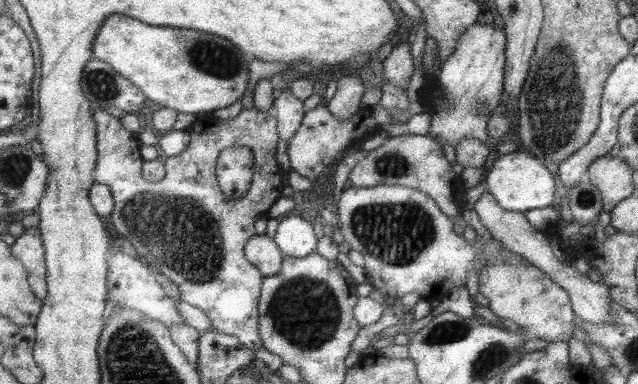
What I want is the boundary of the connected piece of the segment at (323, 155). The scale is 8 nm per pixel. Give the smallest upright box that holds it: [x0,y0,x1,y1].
[285,101,395,182]

